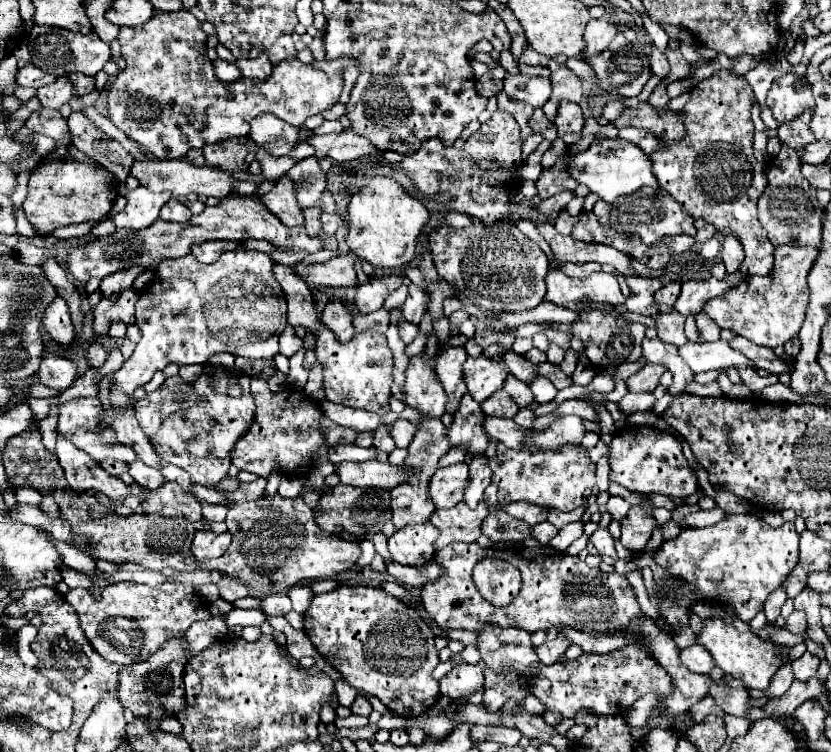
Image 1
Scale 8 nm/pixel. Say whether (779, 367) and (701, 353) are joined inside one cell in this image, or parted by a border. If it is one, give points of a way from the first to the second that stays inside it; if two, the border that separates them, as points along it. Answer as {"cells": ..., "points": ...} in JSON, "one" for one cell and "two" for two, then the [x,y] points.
{"cells":"two","points":[[730,342],[730,345],[735,350],[746,355],[758,369]]}

